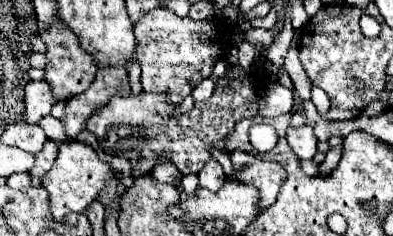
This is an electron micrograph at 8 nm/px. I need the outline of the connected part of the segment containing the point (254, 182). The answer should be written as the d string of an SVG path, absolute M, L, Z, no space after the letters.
M233 152L233 176L229 180L245 182L257 188L261 198L261 210L275 204L275 198L287 178L283 166L273 160L261 160L259 156L251 156L247 152Z

